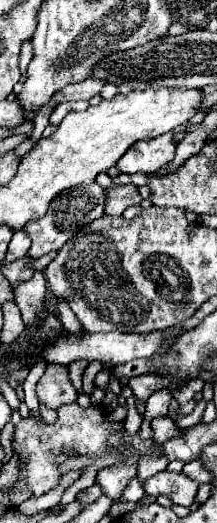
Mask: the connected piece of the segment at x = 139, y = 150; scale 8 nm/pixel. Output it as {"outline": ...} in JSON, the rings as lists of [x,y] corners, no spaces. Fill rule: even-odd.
{"outline":[[[172,133],[160,135],[158,139],[146,139],[142,143],[134,143],[122,159],[118,159],[116,167],[122,173],[156,173],[174,157],[174,143]]]}

